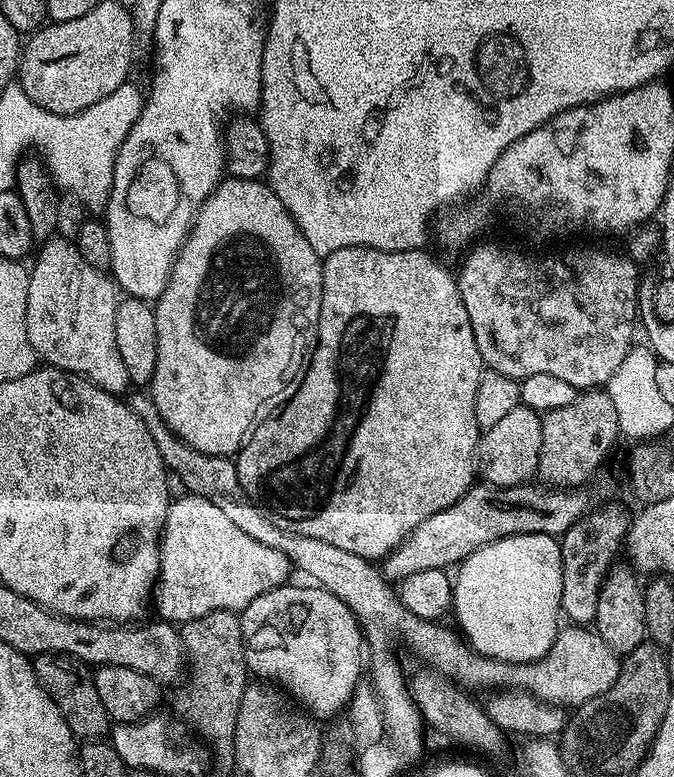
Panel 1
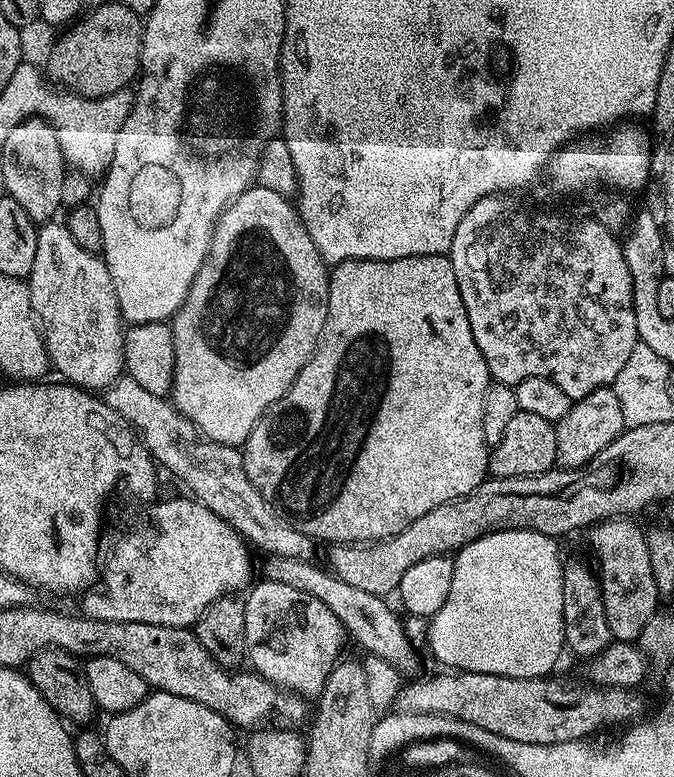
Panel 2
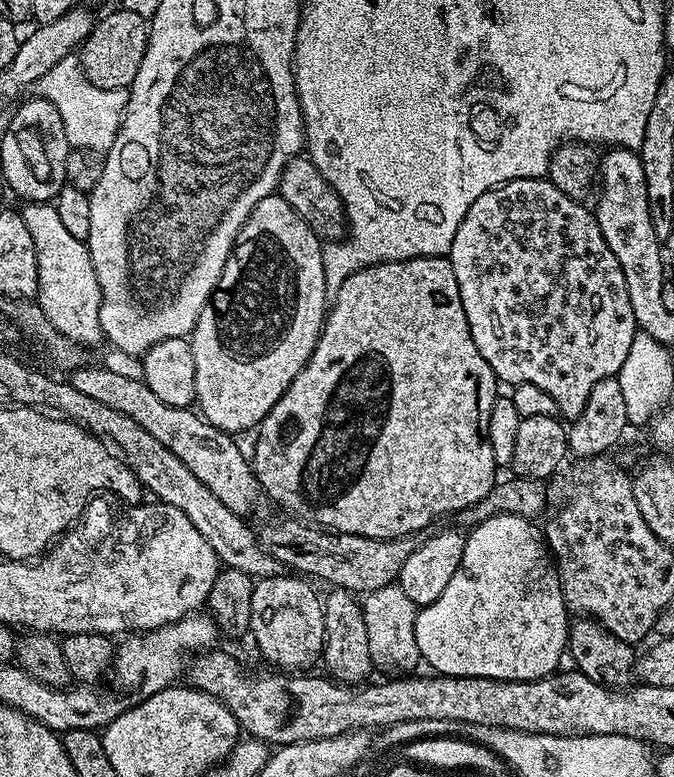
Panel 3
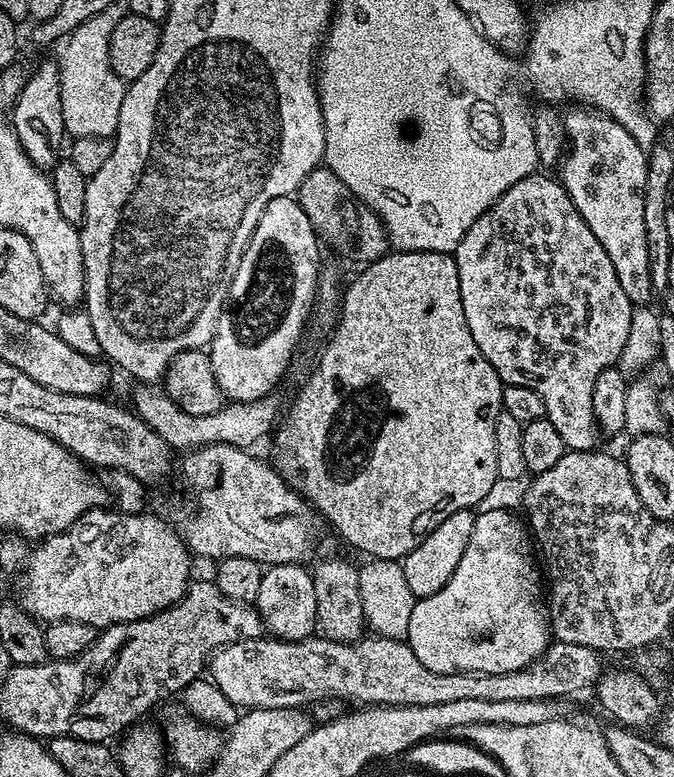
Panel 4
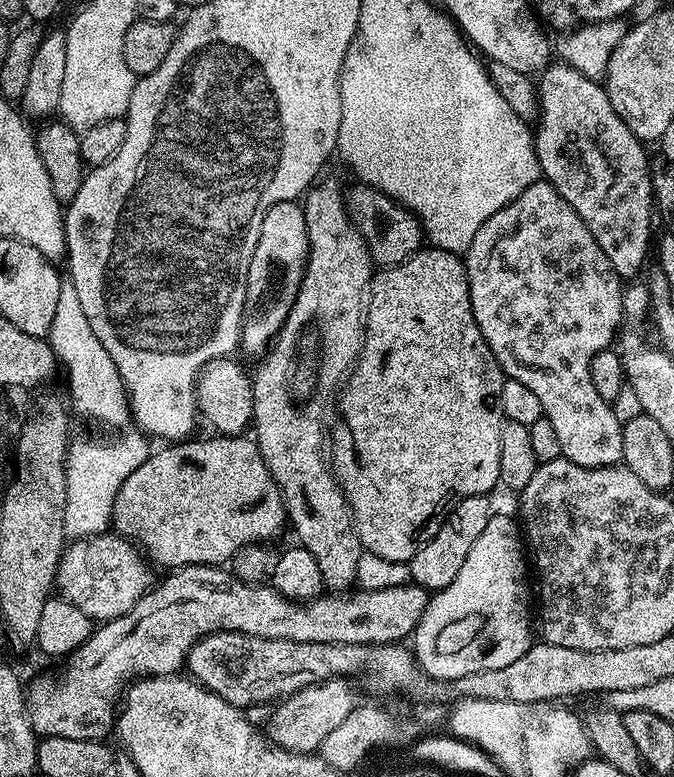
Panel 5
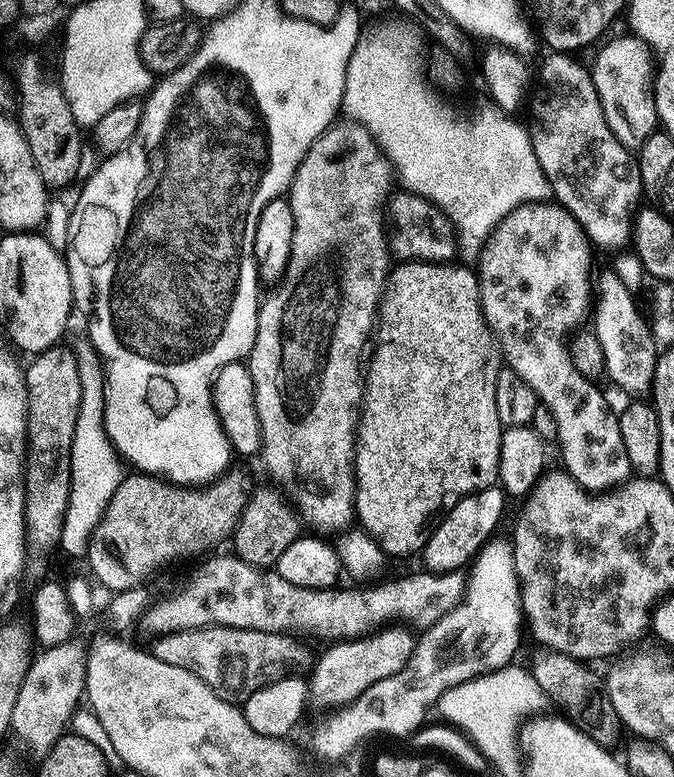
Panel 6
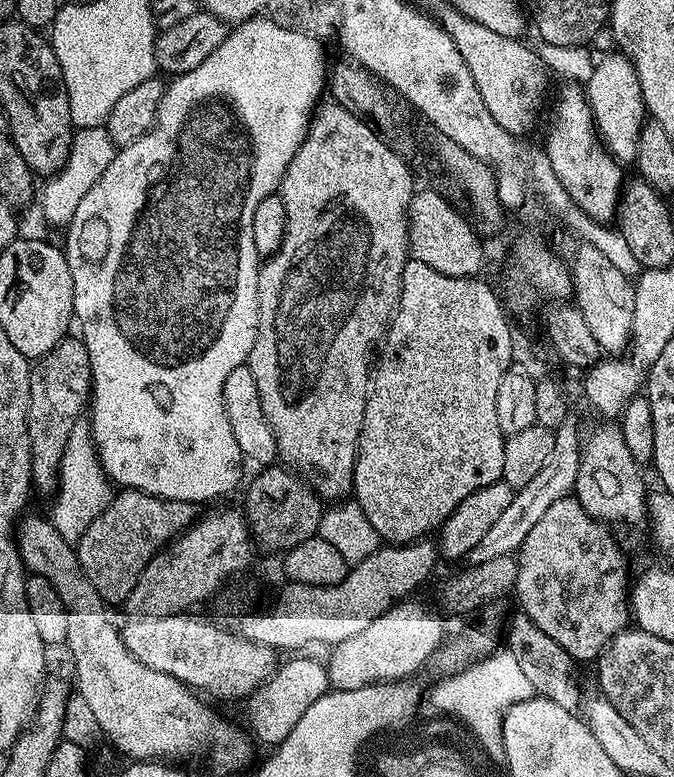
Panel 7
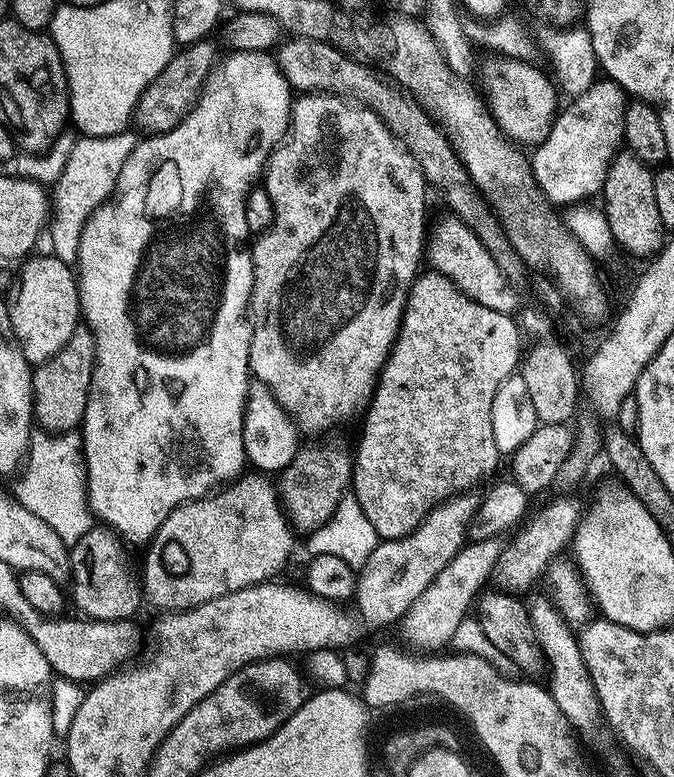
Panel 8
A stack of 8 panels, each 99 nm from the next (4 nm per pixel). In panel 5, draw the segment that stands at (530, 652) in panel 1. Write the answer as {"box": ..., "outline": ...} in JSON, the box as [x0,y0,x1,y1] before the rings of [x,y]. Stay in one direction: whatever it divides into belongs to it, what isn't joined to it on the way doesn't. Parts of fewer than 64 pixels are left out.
{"box":[414,514,534,680],"outline":[[[493,514],[490,522],[486,522],[486,530],[482,530],[482,534],[478,534],[478,539],[474,541],[474,546],[470,546],[470,554],[466,554],[466,562],[462,562],[462,570],[458,570],[454,582],[450,582],[450,586],[441,588],[439,592],[433,592],[428,597],[428,605],[414,633],[414,641],[416,640],[414,655],[420,669],[434,680],[453,680],[454,678],[462,678],[466,674],[478,674],[478,670],[498,670],[502,666],[510,666],[510,662],[522,658],[522,654],[526,654],[526,650],[531,648],[534,643],[534,637],[532,637],[532,632],[534,636],[534,628],[533,625],[532,628],[528,625],[528,584],[524,581],[526,548],[521,540],[521,525],[513,517],[512,520],[508,516]]]}

